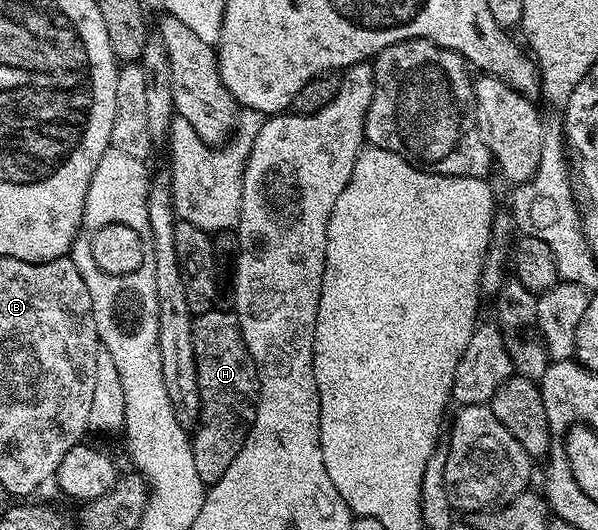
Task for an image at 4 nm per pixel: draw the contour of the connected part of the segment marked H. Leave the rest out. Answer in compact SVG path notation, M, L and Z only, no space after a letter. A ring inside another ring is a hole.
M218 306L210 307L201 316L196 317L193 322L193 341L195 342L195 366L199 374L199 398L201 399L201 412L197 415L197 422L191 432L191 443L193 446L193 454L195 456L195 471L199 474L199 478L208 486L219 482L219 478L223 478L223 474L227 470L227 466L231 466L231 462L235 462L235 454L239 454L239 450L245 445L247 434L251 430L251 426L255 422L255 414L257 413L257 399L261 396L261 380L257 377L257 364L251 358L251 354L245 345L245 339L241 333L241 327L237 321L236 311L228 310L224 312Z

